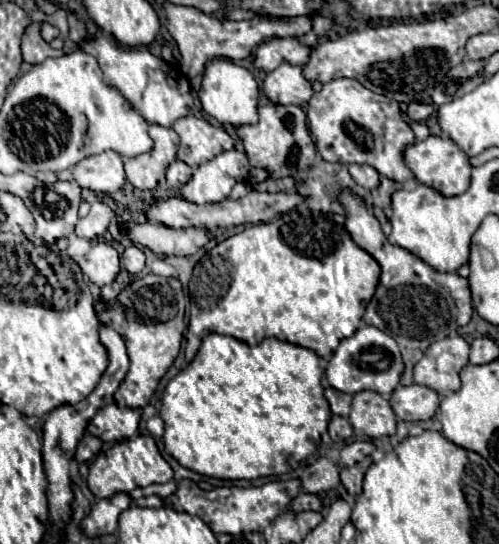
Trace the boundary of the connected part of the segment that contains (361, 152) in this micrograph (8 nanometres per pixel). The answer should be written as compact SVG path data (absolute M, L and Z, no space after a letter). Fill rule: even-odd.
M333 79L333 81L325 83L319 93L313 93L313 97L309 99L309 109L307 109L307 125L309 125L311 135L315 137L317 151L321 153L321 157L325 161L329 161L329 163L339 161L345 165L365 163L365 165L375 167L379 171L379 175L389 177L389 179L399 181L399 183L413 179L413 173L409 171L409 167L403 161L403 151L407 145L411 145L415 141L415 135L413 135L411 127L407 125L399 103L385 97L385 95L369 91L359 81L355 81L355 79Z

